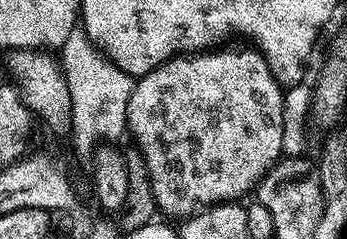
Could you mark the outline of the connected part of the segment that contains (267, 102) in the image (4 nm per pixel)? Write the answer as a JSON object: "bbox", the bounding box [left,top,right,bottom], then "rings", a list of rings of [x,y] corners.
{"bbox":[126,46,285,218],"rings":[[[248,46],[249,48],[225,48],[222,52],[217,52],[219,50],[202,50],[192,54],[178,54],[173,57],[172,60],[167,60],[165,63],[160,64],[155,70],[151,70],[146,76],[140,77],[133,85],[133,92],[130,94],[130,101],[127,102],[127,112],[126,112],[126,122],[127,122],[127,132],[128,135],[135,136],[136,147],[141,149],[145,161],[147,162],[147,168],[151,174],[151,188],[155,190],[155,198],[157,199],[157,207],[162,213],[166,212],[169,216],[177,216],[176,218],[188,218],[198,211],[202,206],[212,206],[215,204],[223,204],[226,202],[237,202],[242,198],[240,196],[245,196],[256,189],[258,182],[264,178],[269,172],[269,169],[277,163],[278,160],[282,159],[283,153],[281,147],[283,146],[283,106],[285,105],[285,94],[283,91],[283,86],[278,80],[273,76],[273,71],[271,66],[265,60],[265,55],[262,54],[256,47]]]}

